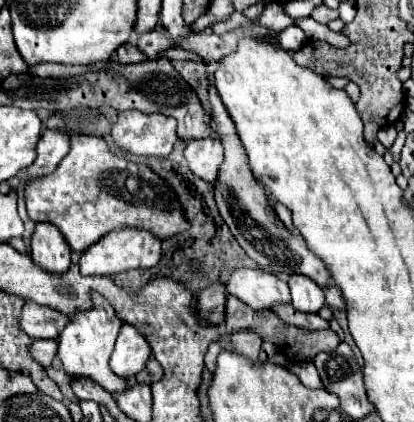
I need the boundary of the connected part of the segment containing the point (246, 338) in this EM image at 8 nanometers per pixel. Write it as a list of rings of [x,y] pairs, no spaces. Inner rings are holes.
[[[242,329],[242,331],[236,331],[232,335],[222,335],[218,341],[214,341],[206,353],[206,367],[210,371],[214,371],[216,367],[216,357],[220,351],[228,349],[228,351],[236,351],[236,353],[242,353],[254,361],[258,361],[258,351],[260,351],[260,345],[262,345],[262,337],[252,331],[252,329]]]

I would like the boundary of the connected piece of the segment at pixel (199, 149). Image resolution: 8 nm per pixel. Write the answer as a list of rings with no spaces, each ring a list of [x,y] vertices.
[[[218,139],[190,141],[184,149],[190,171],[206,183],[216,183],[218,169],[224,163],[224,147]]]

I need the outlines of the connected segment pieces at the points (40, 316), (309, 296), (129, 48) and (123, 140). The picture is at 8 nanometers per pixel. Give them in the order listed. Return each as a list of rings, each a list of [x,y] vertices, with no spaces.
[[[30,299],[24,301],[20,311],[20,329],[32,339],[56,339],[60,327],[68,323],[68,317],[50,307],[42,307]]]
[[[294,273],[288,279],[288,287],[292,293],[292,305],[298,311],[318,311],[324,305],[324,291],[306,275]]]
[[[124,43],[122,47],[116,49],[116,55],[118,55],[118,63],[122,65],[134,65],[134,63],[144,63],[148,57],[140,51],[136,51],[136,45],[134,43]]]
[[[136,109],[122,111],[112,125],[112,139],[134,157],[168,157],[178,141],[176,119],[160,113],[146,115]]]

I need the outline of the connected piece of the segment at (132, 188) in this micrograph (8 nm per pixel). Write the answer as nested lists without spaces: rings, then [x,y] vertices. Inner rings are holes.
[[[72,133],[70,145],[70,153],[54,173],[24,183],[24,201],[28,217],[58,227],[74,251],[88,249],[116,227],[144,227],[160,239],[188,229],[174,191],[146,165],[112,155],[100,137]]]

